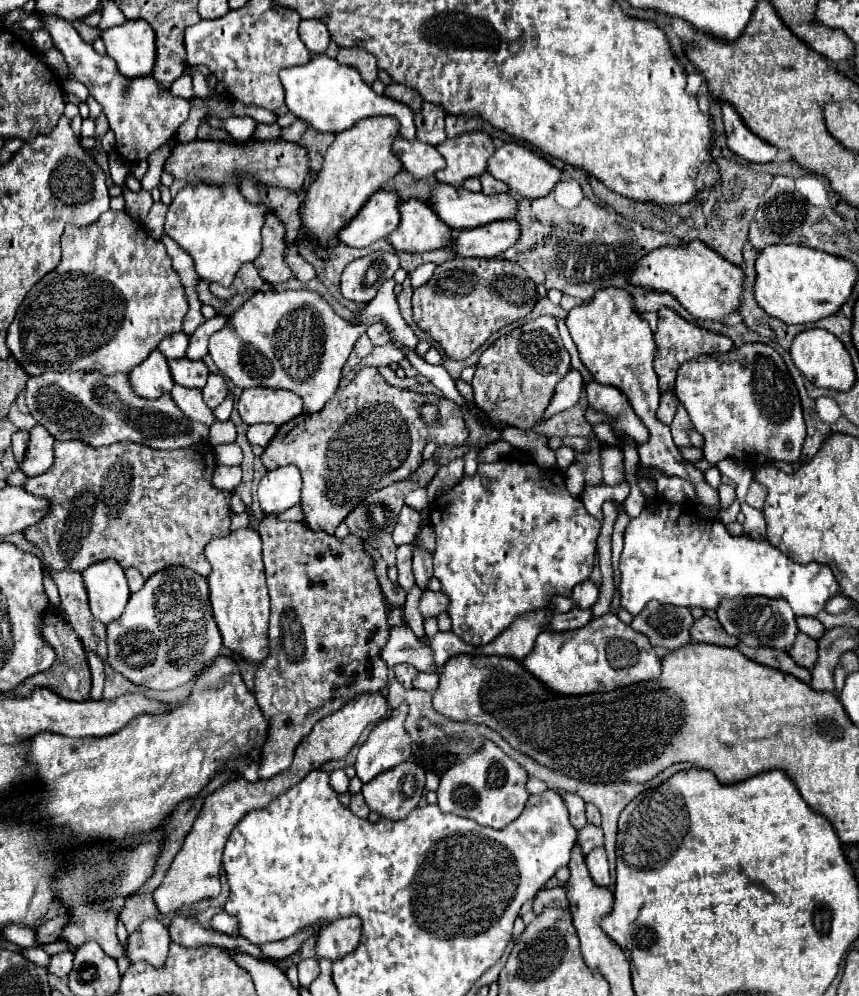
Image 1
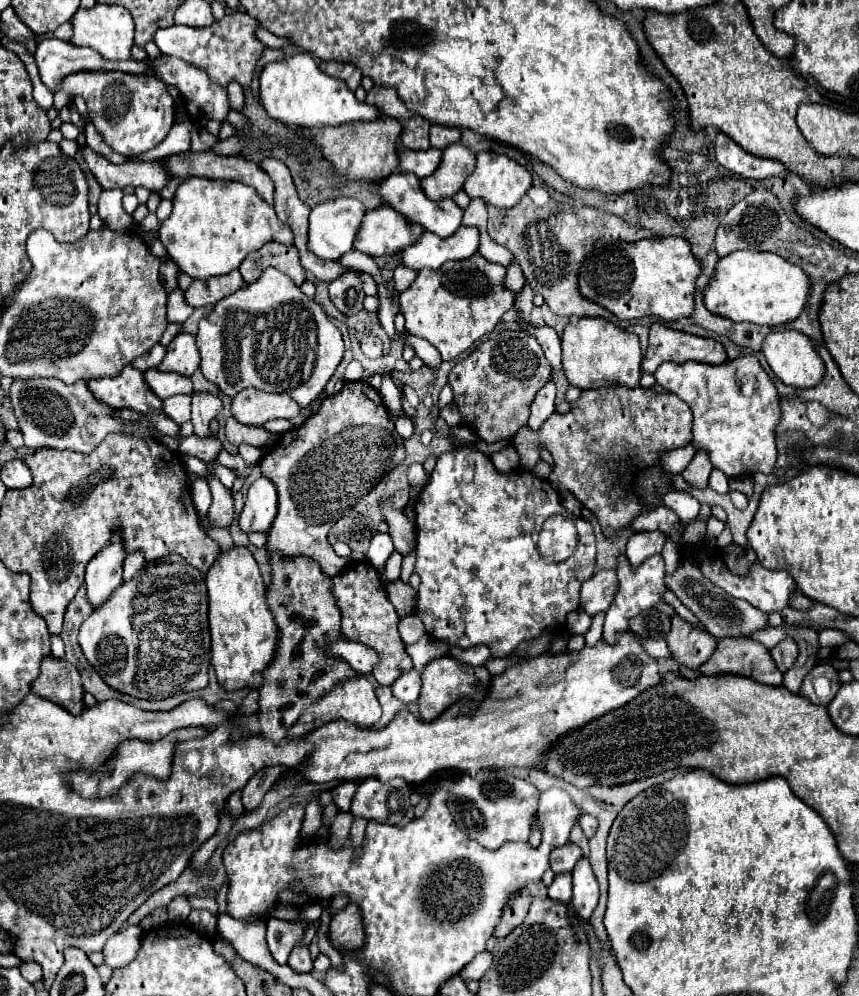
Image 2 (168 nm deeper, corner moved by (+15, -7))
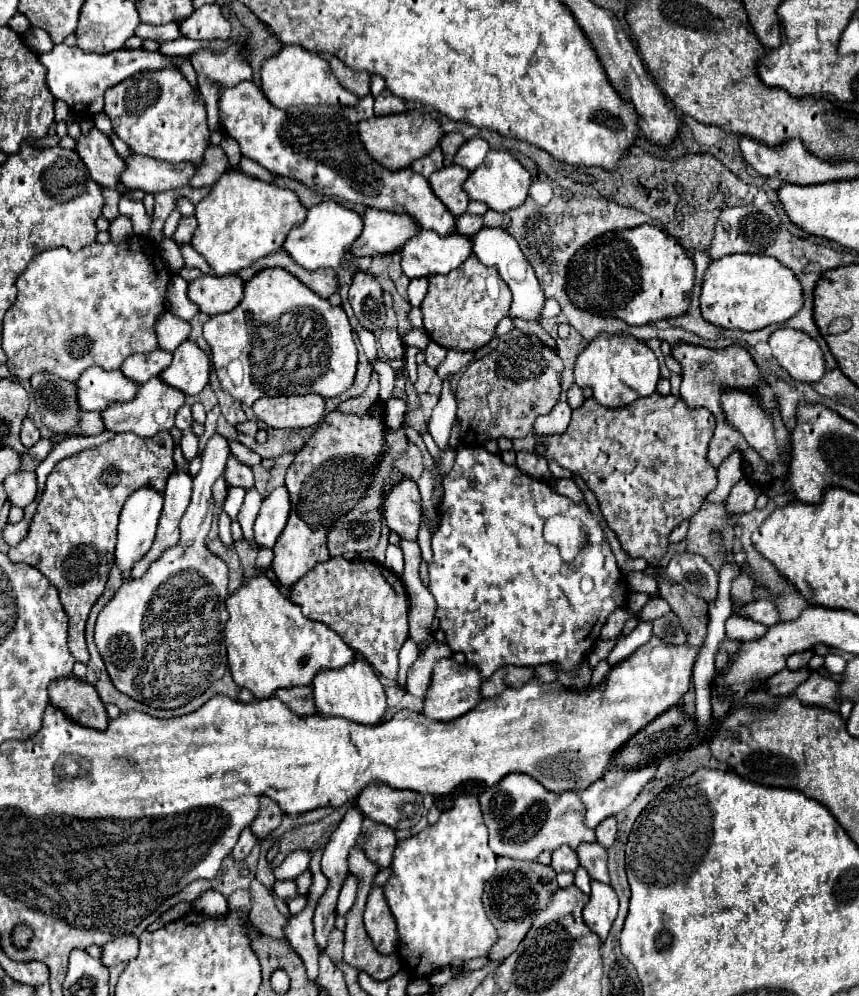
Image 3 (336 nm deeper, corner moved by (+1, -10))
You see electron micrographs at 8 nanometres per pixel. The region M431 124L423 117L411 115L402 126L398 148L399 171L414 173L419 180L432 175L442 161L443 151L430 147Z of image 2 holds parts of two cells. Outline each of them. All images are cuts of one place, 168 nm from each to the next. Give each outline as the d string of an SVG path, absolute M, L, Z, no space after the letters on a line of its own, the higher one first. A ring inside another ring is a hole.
M411 115L403 123L399 145L412 151L425 151L430 148L431 124L423 117Z
M402 145L398 148L399 171L414 173L420 179L432 175L442 161L443 151L430 147L425 151L412 151Z

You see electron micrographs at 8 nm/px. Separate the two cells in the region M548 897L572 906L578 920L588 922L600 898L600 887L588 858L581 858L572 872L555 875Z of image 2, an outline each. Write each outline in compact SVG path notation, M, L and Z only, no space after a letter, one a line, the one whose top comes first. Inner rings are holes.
M581 858L572 869L572 899L570 906L578 920L588 922L600 898L600 887L588 858Z
M572 872L555 875L552 885L548 887L548 897L554 901L570 904L572 899Z

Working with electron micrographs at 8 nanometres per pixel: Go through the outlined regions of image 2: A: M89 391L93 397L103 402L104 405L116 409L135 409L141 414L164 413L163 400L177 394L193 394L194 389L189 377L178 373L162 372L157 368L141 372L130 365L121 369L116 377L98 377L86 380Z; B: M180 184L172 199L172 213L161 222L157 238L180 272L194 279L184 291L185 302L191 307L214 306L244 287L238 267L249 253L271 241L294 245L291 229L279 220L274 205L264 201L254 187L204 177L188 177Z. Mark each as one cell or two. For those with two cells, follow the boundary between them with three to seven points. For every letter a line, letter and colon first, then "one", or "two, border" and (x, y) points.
A: two, border (143, 372), (142, 378), (148, 388), (162, 400)
B: two, border (237, 270), (234, 269), (204, 280), (196, 278), (194, 280)

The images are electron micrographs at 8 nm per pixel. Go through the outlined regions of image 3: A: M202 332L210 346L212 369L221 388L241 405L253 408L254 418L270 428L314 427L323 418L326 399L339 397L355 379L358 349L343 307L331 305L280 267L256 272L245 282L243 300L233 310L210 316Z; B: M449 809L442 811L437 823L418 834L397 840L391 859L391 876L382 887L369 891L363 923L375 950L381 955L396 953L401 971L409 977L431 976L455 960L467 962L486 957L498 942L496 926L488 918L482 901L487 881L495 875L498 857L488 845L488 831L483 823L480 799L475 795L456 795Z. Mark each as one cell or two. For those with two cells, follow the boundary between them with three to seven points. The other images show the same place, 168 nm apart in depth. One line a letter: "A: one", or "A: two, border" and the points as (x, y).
A: two, border (325, 399), (314, 392), (272, 396), (263, 395), (249, 406)
B: two, border (382, 887), (383, 898), (394, 917), (396, 952)

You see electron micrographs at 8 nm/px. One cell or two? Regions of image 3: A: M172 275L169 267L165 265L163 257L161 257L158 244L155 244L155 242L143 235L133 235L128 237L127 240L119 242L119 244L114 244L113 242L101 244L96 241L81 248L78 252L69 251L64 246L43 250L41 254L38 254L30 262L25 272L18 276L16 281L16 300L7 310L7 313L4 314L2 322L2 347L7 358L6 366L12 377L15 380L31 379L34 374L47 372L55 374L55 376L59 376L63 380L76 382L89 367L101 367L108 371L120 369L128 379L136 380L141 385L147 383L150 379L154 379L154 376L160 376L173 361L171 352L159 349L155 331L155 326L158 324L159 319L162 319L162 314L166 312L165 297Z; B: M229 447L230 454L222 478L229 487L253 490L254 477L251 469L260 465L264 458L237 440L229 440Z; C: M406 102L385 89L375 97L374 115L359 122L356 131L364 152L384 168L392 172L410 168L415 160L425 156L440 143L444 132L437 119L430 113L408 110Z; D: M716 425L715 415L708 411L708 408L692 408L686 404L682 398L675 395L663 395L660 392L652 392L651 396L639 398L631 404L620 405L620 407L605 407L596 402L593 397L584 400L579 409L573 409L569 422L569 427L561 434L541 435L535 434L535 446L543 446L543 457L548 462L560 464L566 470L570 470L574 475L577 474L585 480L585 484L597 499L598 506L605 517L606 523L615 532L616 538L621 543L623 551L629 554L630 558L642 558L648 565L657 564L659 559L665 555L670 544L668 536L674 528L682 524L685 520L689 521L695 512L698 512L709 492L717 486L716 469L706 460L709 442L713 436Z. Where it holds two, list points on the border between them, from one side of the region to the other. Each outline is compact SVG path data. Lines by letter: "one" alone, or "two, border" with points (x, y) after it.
A: two, border (158, 349), (149, 351), (146, 354), (129, 355), (119, 366), (120, 368)
B: two, border (230, 453), (241, 461), (251, 468)
C: two, border (408, 111), (389, 115), (373, 115)
D: one

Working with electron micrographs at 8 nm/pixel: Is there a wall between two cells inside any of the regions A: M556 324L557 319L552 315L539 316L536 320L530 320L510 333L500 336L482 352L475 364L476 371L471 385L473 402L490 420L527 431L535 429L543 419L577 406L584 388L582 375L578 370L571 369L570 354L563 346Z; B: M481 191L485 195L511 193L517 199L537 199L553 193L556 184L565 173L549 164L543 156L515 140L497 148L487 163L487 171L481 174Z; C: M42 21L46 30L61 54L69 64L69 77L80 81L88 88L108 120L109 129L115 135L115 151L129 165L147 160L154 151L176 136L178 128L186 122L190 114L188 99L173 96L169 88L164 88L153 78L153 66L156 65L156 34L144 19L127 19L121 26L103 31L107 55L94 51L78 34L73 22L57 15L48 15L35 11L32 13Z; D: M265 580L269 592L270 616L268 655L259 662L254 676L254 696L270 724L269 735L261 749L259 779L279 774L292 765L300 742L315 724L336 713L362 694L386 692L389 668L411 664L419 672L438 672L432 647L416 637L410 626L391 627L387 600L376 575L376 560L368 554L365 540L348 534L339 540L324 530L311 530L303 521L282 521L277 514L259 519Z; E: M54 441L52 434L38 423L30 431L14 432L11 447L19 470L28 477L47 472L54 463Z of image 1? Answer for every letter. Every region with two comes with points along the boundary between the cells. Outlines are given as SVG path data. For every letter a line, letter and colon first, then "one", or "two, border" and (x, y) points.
A: two, border (570, 368), (555, 385), (555, 391), (544, 410), (543, 416), (545, 418)
B: two, border (487, 172), (502, 181), (508, 187), (509, 192)
C: two, border (107, 54), (125, 76), (139, 77), (152, 75)
D: two, border (391, 627), (388, 639), (379, 651), (381, 659), (389, 667)
E: two, border (29, 431), (24, 458), (20, 463)

